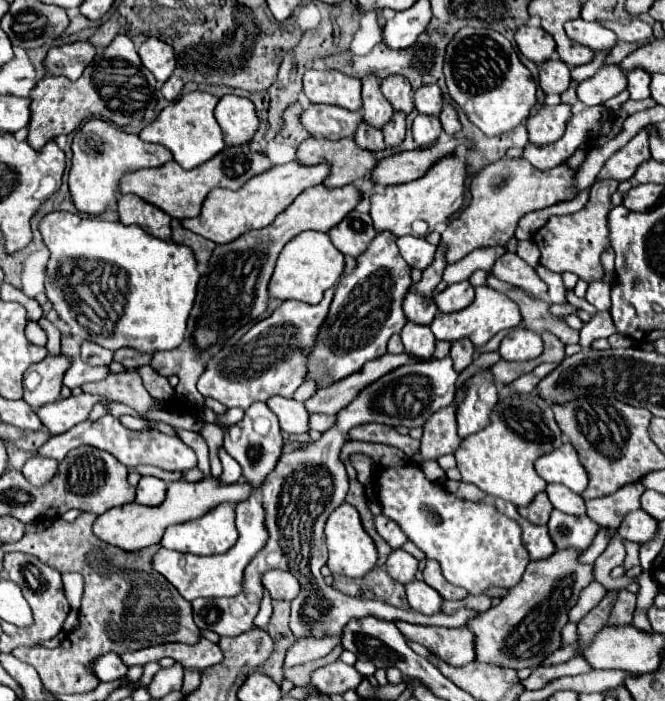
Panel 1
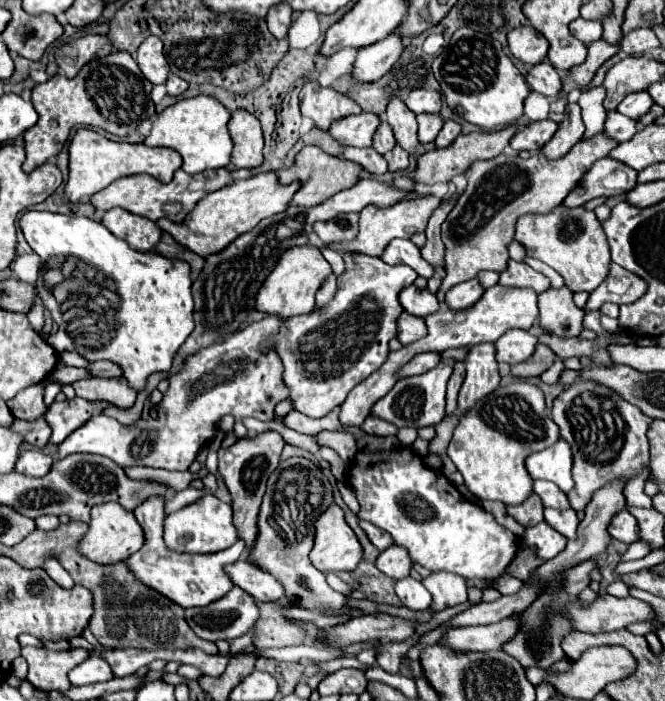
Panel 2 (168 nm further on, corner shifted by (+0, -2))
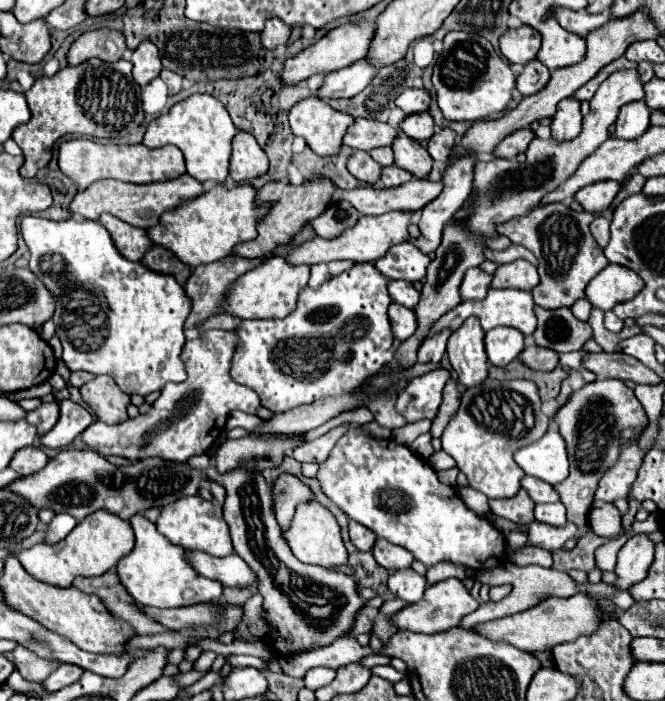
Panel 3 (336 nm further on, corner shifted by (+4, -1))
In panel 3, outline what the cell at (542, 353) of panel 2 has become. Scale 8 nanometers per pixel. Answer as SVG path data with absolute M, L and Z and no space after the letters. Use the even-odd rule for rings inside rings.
M528 346L522 350L520 360L532 368L532 370L540 370L540 372L550 372L558 366L558 354L554 350L548 348L540 348L540 346Z

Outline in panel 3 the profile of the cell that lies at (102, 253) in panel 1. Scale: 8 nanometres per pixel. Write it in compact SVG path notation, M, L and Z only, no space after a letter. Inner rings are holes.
M24 216L22 238L30 250L30 268L56 296L54 324L62 342L62 362L68 370L86 370L90 374L108 374L116 380L122 392L148 396L162 390L166 382L184 382L186 370L180 360L184 346L184 320L190 314L190 300L184 288L166 274L154 274L140 262L130 262L120 256L112 238L100 222L92 220L62 220L52 222L36 216Z

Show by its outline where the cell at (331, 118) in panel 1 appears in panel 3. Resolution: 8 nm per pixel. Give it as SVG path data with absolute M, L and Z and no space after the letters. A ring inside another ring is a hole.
M358 118L354 126L348 130L348 134L344 136L344 144L352 146L354 150L370 152L372 148L392 146L396 136L398 136L398 130L392 128L390 124Z

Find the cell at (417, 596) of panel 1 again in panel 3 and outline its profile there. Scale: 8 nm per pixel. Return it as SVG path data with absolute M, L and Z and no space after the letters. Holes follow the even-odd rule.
M404 568L398 572L390 572L388 588L396 598L402 598L410 604L416 604L422 600L426 592L426 578L414 572L412 568Z

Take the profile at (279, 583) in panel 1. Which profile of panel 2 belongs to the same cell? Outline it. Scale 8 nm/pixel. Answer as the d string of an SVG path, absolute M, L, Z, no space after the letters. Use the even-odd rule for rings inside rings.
M240 559L234 565L228 565L226 573L234 581L234 585L242 587L258 601L278 601L280 597L284 597L284 587L276 577L262 571L260 567L254 567L248 561L244 563L244 559Z

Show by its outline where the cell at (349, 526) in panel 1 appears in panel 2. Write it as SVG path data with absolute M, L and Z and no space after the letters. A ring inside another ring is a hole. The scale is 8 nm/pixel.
M330 505L328 511L316 521L316 539L310 553L310 561L322 573L326 571L354 571L362 561L362 545L356 533L344 519L344 511L338 505Z

